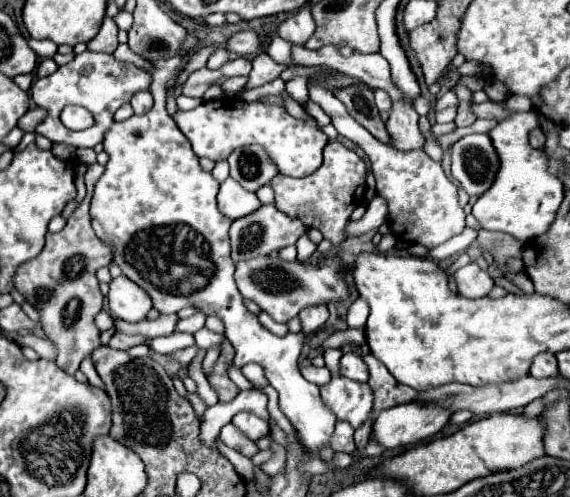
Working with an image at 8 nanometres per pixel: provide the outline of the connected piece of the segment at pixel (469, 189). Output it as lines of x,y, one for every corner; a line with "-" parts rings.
469,134
451,146
453,178
469,196
479,198
493,186
499,172
499,156
487,134

